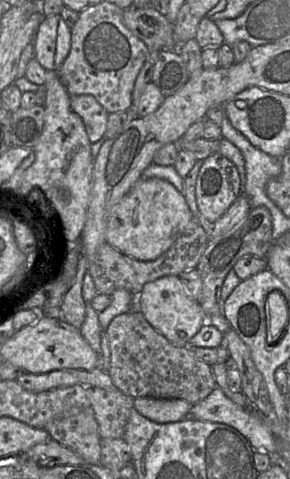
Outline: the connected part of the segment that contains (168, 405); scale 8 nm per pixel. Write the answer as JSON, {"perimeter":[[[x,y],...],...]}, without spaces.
{"perimeter":[[[134,398],[134,408],[147,419],[160,424],[184,420],[192,405],[183,399]]]}

